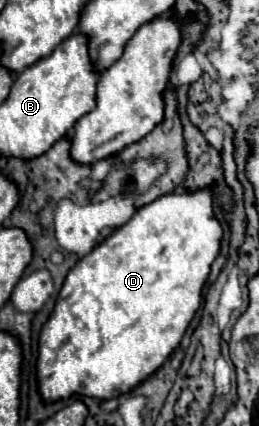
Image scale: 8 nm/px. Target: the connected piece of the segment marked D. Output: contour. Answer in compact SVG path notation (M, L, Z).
M202 188L156 198L156 202L136 210L104 244L86 254L68 272L54 310L40 330L36 380L42 402L56 402L70 396L118 398L158 370L180 344L184 330L200 308L202 286L220 252L220 238L222 226L212 212L212 192L210 188Z

